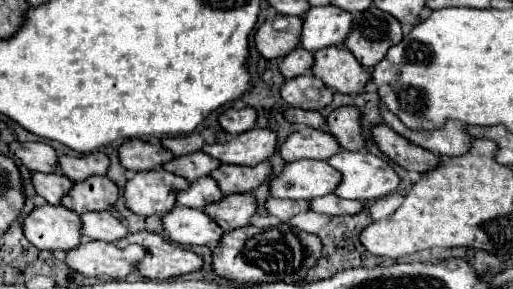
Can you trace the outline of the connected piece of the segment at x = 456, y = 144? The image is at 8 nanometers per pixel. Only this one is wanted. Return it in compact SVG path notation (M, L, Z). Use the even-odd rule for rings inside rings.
M380 107L380 115L382 121L396 131L398 135L402 135L406 141L424 147L432 153L440 153L440 155L462 155L468 151L470 147L470 137L464 131L464 125L460 121L446 121L440 129L432 129L432 131L412 131L408 129L400 119L396 119L394 113L390 113L386 107Z

